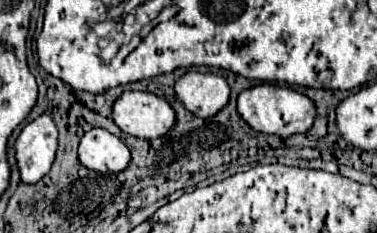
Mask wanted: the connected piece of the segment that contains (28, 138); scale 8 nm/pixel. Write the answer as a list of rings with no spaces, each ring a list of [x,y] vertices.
[[[48,113],[30,121],[16,139],[16,161],[24,183],[38,183],[52,167],[58,131]]]

